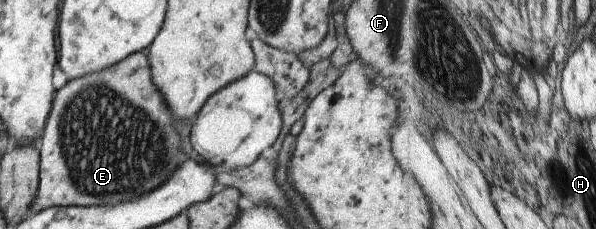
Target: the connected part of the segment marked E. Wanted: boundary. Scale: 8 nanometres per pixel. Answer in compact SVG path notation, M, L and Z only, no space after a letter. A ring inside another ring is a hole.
M130 54L122 62L68 80L55 91L37 151L39 183L29 207L34 213L68 204L124 202L166 180L178 164L178 136L150 82L146 56ZM98 144L104 148L98 150Z

